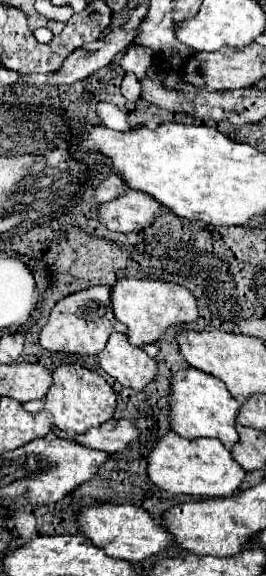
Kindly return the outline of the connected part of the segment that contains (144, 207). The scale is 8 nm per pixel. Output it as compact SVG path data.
M127 190L121 198L99 206L99 220L115 232L133 232L153 224L165 208L149 194Z

